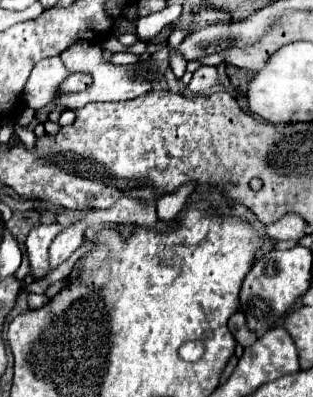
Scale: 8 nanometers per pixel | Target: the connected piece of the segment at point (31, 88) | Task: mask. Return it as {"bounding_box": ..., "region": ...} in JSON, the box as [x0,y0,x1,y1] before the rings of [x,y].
{"bounding_box":[24,57,71,110],"region":[[[59,57],[39,61],[25,85],[24,102],[34,110],[42,108],[59,93],[61,83],[69,75],[71,75],[71,71],[63,65],[63,61]]]}

